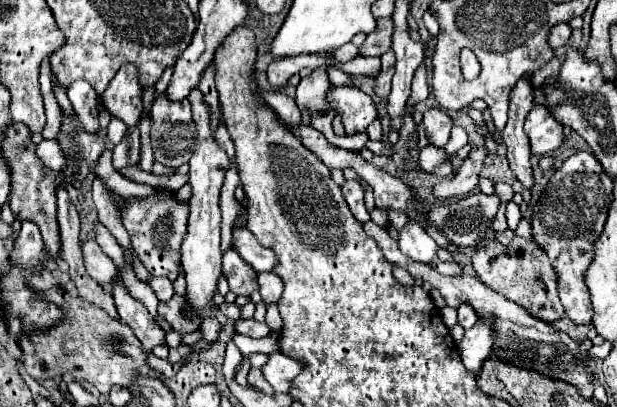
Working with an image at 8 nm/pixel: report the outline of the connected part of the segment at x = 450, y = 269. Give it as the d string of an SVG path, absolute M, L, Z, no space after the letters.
M436 259L430 267L434 267L434 269L440 269L440 273L444 273L444 275L452 275L452 277L456 277L456 275L462 275L464 271L462 271L462 267L458 265L458 263L444 263L444 261L440 261L440 259Z

